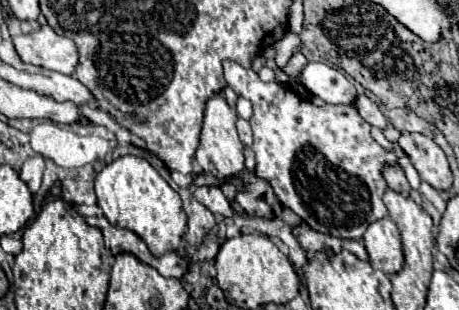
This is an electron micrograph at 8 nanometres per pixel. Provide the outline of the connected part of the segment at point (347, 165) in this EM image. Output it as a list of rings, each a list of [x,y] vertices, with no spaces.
[[[235,61],[223,63],[227,85],[241,97],[253,103],[253,117],[249,119],[253,127],[253,151],[257,157],[255,173],[261,179],[267,179],[275,189],[275,195],[285,203],[293,213],[297,213],[313,231],[329,233],[339,239],[363,241],[365,229],[387,217],[387,207],[383,203],[383,193],[387,183],[381,175],[383,165],[397,165],[397,159],[405,155],[399,147],[395,151],[383,149],[369,133],[369,123],[347,105],[313,105],[307,99],[301,99],[289,85],[263,83],[253,69],[245,69]]]

